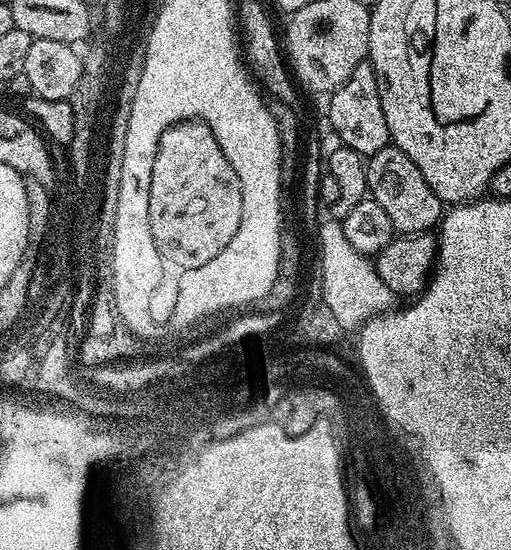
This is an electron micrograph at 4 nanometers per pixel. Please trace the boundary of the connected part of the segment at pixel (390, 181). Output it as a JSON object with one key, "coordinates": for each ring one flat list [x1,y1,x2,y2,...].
{"coordinates":[[389,146,367,157,368,196,386,210,392,223,393,233,402,236,417,236,419,232,432,232,442,219,442,205,438,194,426,186,422,170,406,158,401,148]]}

